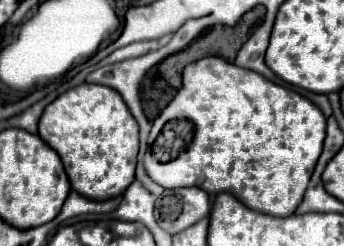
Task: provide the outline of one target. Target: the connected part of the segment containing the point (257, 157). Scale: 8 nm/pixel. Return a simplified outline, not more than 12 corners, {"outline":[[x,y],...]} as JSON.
{"outline":[[205,57],[155,125],[191,145],[165,189],[295,213],[323,149],[317,105]]}

